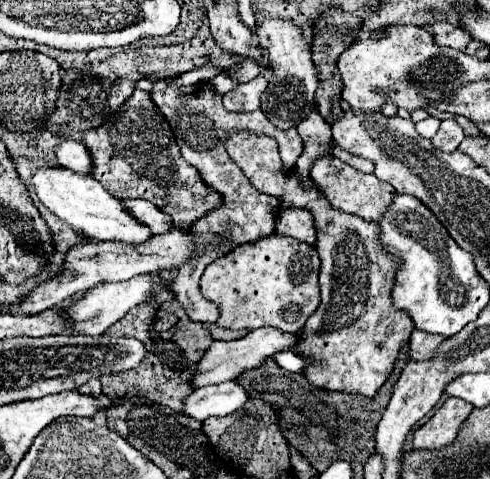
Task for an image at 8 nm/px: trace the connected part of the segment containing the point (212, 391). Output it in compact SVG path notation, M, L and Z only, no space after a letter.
M222 382L214 386L196 388L184 398L184 416L204 422L210 416L228 416L246 404L246 392L238 388L238 382Z

